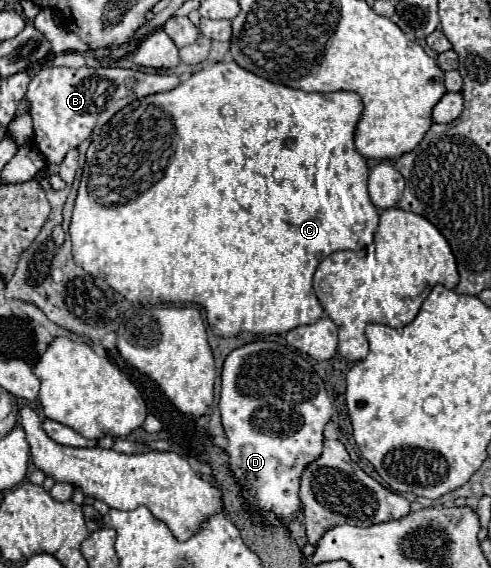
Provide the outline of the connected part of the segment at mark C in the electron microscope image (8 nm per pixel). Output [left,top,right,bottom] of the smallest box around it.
[70,61,380,337]

